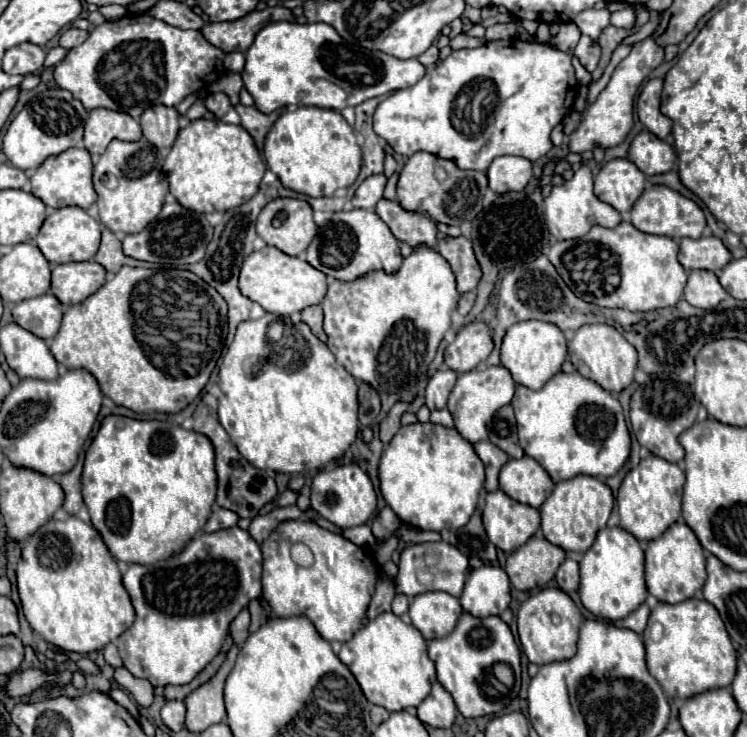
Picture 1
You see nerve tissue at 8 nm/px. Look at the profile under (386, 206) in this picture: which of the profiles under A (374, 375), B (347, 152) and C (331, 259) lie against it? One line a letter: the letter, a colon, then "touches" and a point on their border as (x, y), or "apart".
A: touches (424, 246)
B: apart
C: touches (387, 226)

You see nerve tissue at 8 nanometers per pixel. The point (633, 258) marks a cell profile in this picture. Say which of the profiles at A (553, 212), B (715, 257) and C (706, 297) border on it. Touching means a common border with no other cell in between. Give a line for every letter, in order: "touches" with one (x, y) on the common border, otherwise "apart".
A: touches (588, 231)
B: touches (678, 258)
C: touches (685, 285)

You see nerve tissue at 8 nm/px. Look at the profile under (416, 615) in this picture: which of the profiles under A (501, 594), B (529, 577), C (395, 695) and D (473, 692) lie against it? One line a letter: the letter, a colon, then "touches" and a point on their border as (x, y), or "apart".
A: touches (459, 605)
B: apart
C: touches (418, 630)
D: touches (450, 632)

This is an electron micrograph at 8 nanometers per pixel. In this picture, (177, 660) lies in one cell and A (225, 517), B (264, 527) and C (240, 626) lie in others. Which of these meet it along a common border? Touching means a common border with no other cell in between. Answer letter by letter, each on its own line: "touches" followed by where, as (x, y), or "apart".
A: touches (218, 530)
B: touches (252, 537)
C: touches (234, 618)

